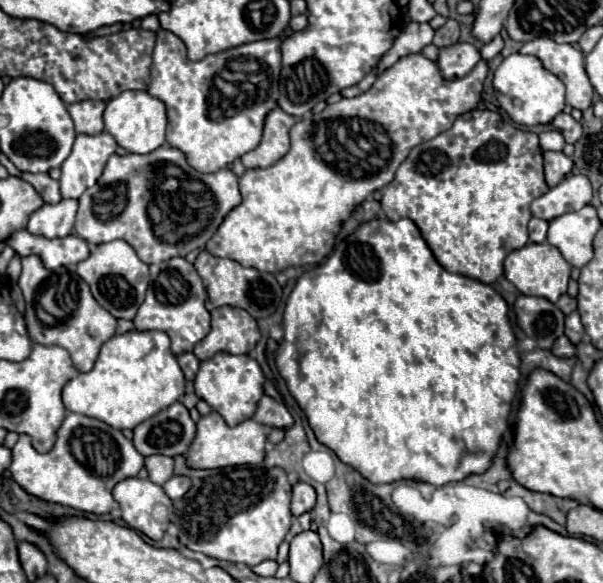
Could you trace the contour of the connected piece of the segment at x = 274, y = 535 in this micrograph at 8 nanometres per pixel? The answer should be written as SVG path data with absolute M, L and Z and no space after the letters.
M227 466L215 470L197 470L191 468L189 478L193 480L191 490L185 494L185 508L179 514L179 540L183 546L203 552L217 560L243 562L255 566L263 560L275 560L277 548L285 540L285 534L291 528L291 484L285 470L281 468L263 468L263 466Z

